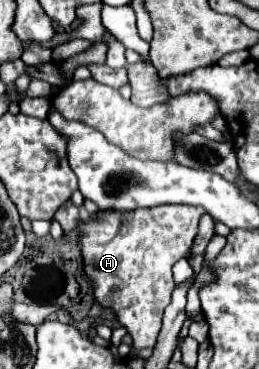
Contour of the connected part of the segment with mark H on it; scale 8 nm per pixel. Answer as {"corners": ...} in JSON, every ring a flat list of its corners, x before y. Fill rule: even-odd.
{"corners":[[158,205,158,207,146,207,146,209,134,209,134,211,98,211,96,215,88,219,80,219,76,233,80,235,78,245,82,253,84,273,88,277,88,283,92,285,94,299,102,307,108,307,114,311,116,321,126,327,126,331,134,339,134,347,154,347,156,335,162,327,162,313,170,303,170,295,174,291,174,279,172,279,172,265,178,259,184,259,190,255,192,243,198,235,198,221,204,215,204,207,192,207,192,205]]}

